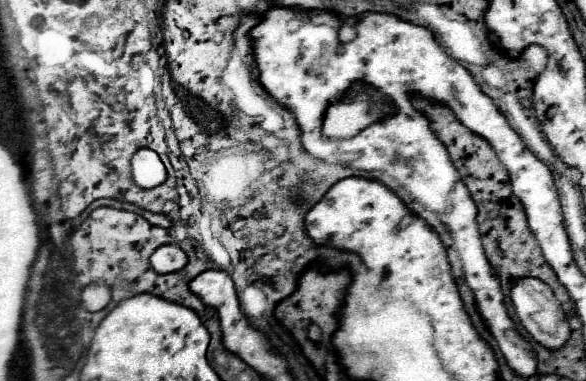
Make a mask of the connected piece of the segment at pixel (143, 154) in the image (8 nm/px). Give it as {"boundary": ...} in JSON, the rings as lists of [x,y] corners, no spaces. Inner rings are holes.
{"boundary":[[[139,148],[131,158],[131,178],[139,188],[157,188],[167,180],[165,164],[151,148]]]}

